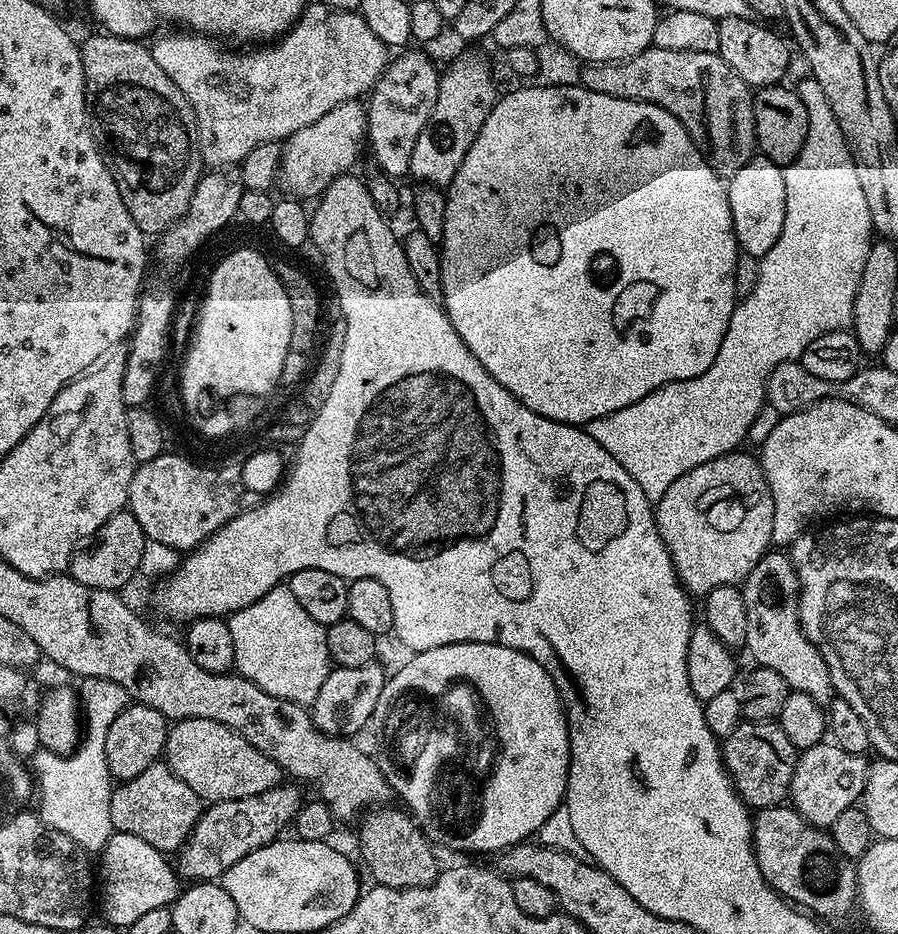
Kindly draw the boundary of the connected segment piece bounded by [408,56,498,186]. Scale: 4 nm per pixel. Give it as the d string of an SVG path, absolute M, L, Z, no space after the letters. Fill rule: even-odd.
M460 56L448 69L443 69L438 102L434 102L430 122L422 134L418 134L418 142L410 158L408 171L411 177L420 179L428 186L448 185L454 174L458 174L458 166L462 166L462 158L466 158L470 146L474 146L474 138L478 138L486 118L490 118L497 99L498 91L492 81L492 72L482 57Z

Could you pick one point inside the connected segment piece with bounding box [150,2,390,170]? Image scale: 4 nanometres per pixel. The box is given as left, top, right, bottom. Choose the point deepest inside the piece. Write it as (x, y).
(328, 57)

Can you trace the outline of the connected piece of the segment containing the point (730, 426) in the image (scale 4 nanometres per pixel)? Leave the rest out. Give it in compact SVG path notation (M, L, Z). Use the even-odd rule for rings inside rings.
M805 78L801 84L798 84L798 91L806 106L808 133L802 150L796 155L795 162L783 169L786 182L785 226L781 236L774 243L773 249L760 260L758 286L754 286L751 294L743 297L733 310L732 321L726 330L726 338L722 338L722 346L718 350L718 358L714 358L710 370L698 374L698 378L670 382L666 386L646 394L646 398L642 398L638 402L634 402L630 406L622 406L622 410L614 410L614 414L594 418L586 426L590 438L594 438L594 442L598 442L598 446L602 446L602 450L606 450L606 454L618 458L618 462L624 467L626 474L630 474L630 478L634 478L634 482L638 482L640 489L653 502L660 500L662 494L666 494L666 490L670 490L670 486L674 486L674 482L678 482L678 478L682 478L682 474L694 470L694 466L702 466L702 462L710 462L728 452L735 452L747 441L750 422L754 422L754 418L758 418L758 414L766 407L768 376L779 364L784 364L787 360L799 361L800 355L806 350L806 346L810 346L810 342L814 342L814 338L827 332L847 329L851 325L854 314L854 298L858 294L858 282L862 282L862 266L866 266L866 258L874 243L870 206L866 206L866 194L862 190L862 182L858 182L856 163L846 146L842 126L838 126L838 118L834 118L834 110L830 110L830 102L826 102L826 94L822 94L822 86L818 86L818 82L814 79Z

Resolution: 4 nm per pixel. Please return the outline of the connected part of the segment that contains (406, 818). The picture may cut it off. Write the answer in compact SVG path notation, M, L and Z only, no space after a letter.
M377 807L359 821L360 852L373 881L391 888L421 888L434 883L442 871L442 864L436 861L437 849L407 811L388 807Z

